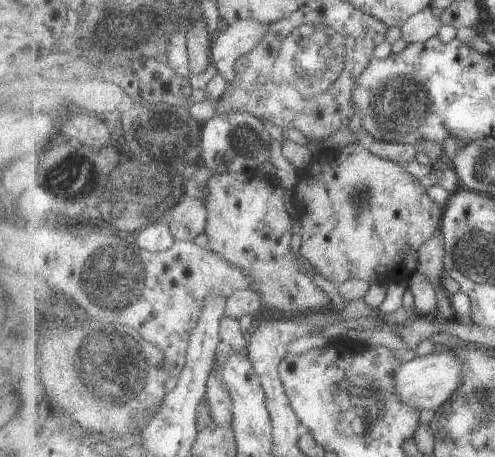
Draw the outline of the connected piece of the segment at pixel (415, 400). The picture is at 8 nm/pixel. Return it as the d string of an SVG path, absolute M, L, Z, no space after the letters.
M447 349L440 353L419 356L410 360L406 365L402 365L394 373L394 383L404 403L416 409L430 409L439 412L442 405L449 403L450 399L456 395L456 391L464 385L464 367L462 367L458 353Z

